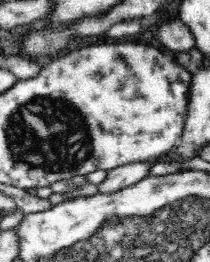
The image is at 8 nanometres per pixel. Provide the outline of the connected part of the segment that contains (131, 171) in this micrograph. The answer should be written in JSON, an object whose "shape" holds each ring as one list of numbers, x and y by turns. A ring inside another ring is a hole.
{"shape":[[146,161,146,163,134,162,108,170,106,179,98,185,98,193,122,191,122,189,126,189,126,187,138,183,138,181,144,179,148,175,152,163,155,163,155,161]]}

